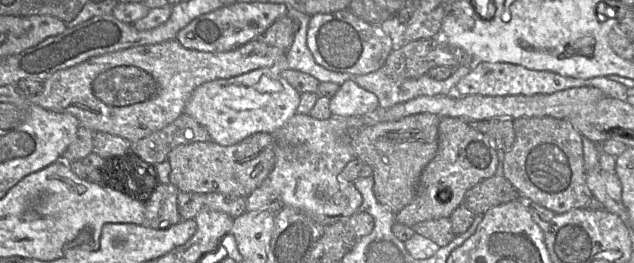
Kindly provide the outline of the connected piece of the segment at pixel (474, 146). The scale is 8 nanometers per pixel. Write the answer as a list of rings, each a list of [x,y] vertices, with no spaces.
[[[442,117],[439,122],[439,127],[438,127],[438,150],[435,155],[435,157],[428,163],[428,165],[424,168],[420,180],[418,183],[417,187],[417,192],[414,197],[414,199],[409,203],[407,206],[405,206],[403,209],[401,209],[399,212],[395,214],[395,220],[401,224],[407,225],[409,227],[413,227],[415,224],[427,220],[432,220],[432,219],[438,219],[438,218],[449,218],[451,214],[454,212],[454,210],[463,204],[464,201],[464,196],[466,192],[477,185],[479,182],[488,179],[496,174],[497,166],[498,166],[498,155],[497,155],[497,150],[496,145],[488,138],[488,136],[484,135],[483,133],[475,130],[470,122],[477,122],[477,121],[465,121],[462,119],[458,118],[453,118],[453,117]]]

